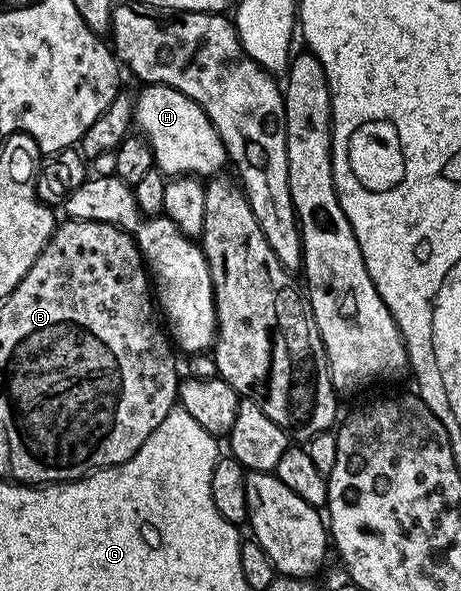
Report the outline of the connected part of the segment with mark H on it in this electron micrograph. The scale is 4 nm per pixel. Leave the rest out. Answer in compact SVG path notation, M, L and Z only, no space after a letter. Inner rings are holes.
M145 84L140 87L141 95L138 93L133 107L133 116L136 129L143 135L146 142L153 149L153 160L156 169L166 176L196 176L202 180L208 180L220 175L224 166L227 166L225 157L225 145L219 136L219 132L211 124L207 112L191 96L183 96L170 86L159 86L156 84Z

